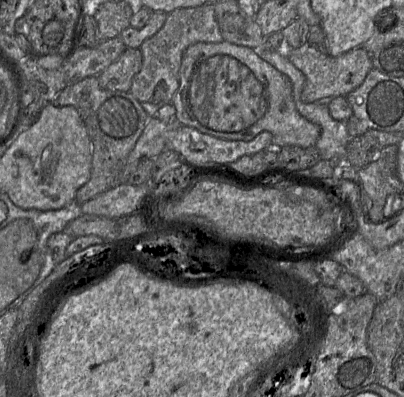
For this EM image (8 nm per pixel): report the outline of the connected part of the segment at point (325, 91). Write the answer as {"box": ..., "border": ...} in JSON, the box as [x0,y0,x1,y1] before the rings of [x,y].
{"box":[287,45,373,103],"border":[[[304,45],[296,49],[288,49],[287,56],[292,64],[305,75],[305,83],[301,92],[301,100],[304,103],[315,103],[338,96],[346,97],[364,82],[373,68],[371,54],[364,47],[356,47],[344,54],[332,57]]]}

